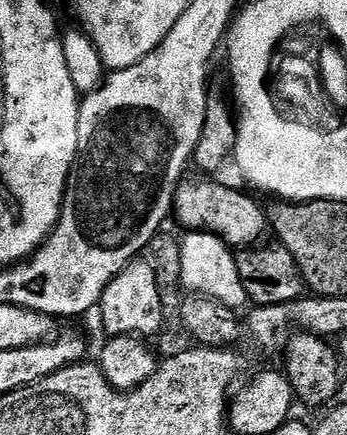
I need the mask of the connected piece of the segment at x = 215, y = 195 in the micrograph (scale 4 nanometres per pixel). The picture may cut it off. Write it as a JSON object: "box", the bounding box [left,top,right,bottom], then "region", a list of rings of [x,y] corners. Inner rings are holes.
{"box":[173,174,269,250],"region":[[[199,174],[193,176],[184,178],[175,191],[173,216],[184,224],[184,229],[214,233],[235,250],[246,250],[264,239],[263,231],[266,233],[269,228],[264,205],[259,205],[253,197],[235,188],[218,184],[215,178],[204,178]]]}

